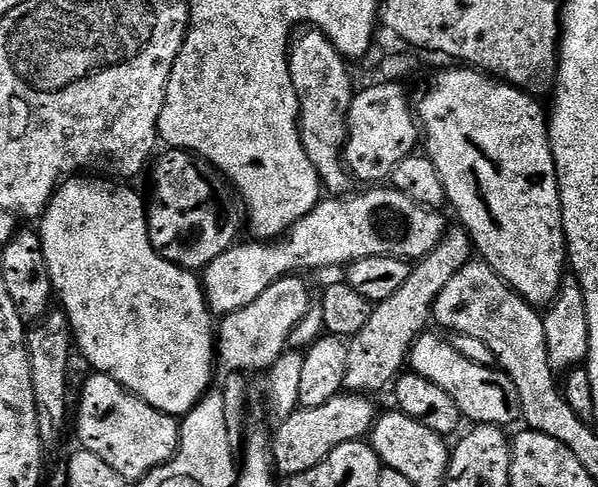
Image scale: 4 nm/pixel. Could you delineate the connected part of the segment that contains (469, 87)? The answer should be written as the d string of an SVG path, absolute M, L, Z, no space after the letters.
M453 67L457 69L445 69L437 77L437 82L433 85L433 90L422 99L421 102L416 102L415 113L419 118L420 128L423 130L423 149L424 152L430 157L435 163L435 171L439 171L439 177L443 179L443 187L445 188L445 200L453 209L457 212L460 228L466 229L469 232L469 237L473 241L474 250L479 254L480 260L487 262L496 273L504 279L511 287L516 291L519 296L529 302L534 307L548 307L550 303L556 299L558 293L561 291L561 281L567 275L567 250L565 248L565 232L563 231L563 211L561 210L561 192L559 191L559 183L557 182L557 164L553 158L553 152L549 146L549 122L547 120L546 110L541 110L542 102L538 98L534 97L532 93L516 86L507 85L504 81L498 81L489 76L488 73L482 73L480 69L474 69L472 67Z

